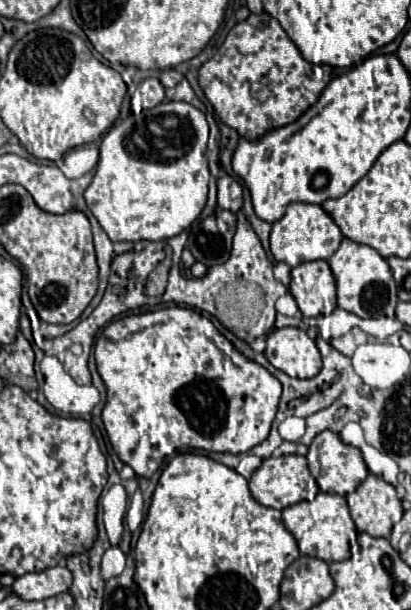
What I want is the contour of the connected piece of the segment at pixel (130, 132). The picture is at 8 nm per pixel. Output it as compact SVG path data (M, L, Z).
M161 102L147 118L129 116L105 134L85 202L109 240L167 240L193 224L207 202L207 136L205 114L187 102Z

